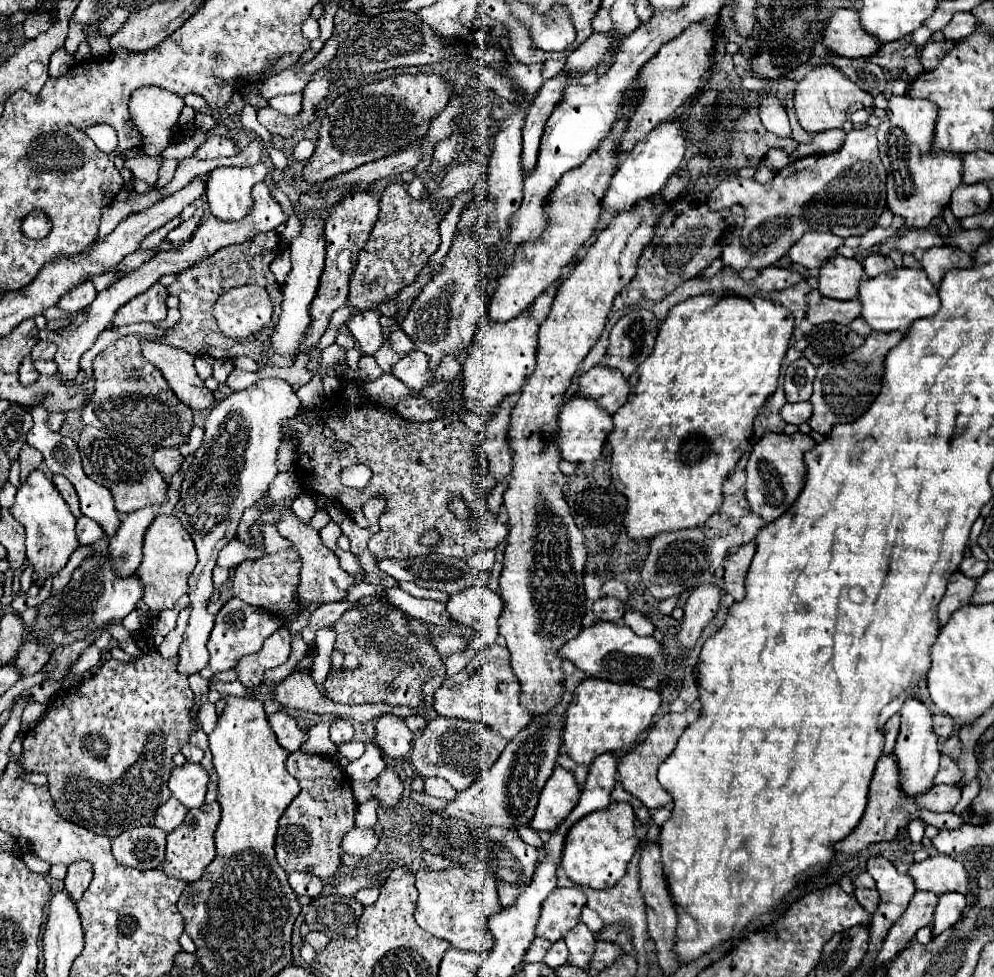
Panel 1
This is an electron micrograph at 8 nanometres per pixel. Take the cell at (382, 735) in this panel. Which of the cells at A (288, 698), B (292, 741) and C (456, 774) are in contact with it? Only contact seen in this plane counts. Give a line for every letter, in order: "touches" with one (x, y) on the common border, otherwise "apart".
A: touches (393, 714)
B: apart
C: touches (411, 744)

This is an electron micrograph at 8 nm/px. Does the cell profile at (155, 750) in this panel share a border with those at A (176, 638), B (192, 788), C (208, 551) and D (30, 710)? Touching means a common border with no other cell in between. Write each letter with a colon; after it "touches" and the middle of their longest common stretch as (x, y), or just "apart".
A: touches (164, 657)
B: touches (168, 781)
C: touches (177, 668)
D: touches (38, 720)

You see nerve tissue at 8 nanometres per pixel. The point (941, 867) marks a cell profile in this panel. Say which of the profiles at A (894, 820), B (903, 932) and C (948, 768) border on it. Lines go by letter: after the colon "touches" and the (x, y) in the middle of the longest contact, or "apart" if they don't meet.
A: apart
B: touches (928, 890)
C: apart

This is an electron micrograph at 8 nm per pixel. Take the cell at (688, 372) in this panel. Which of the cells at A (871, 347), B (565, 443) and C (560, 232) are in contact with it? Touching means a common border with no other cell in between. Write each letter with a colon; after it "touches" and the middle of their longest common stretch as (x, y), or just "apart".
A: apart
B: touches (612, 430)
C: apart

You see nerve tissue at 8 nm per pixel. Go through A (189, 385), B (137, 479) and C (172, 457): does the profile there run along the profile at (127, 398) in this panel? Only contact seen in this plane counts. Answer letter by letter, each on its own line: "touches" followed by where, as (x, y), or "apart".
A: touches (161, 373)
B: touches (119, 440)
C: touches (164, 447)

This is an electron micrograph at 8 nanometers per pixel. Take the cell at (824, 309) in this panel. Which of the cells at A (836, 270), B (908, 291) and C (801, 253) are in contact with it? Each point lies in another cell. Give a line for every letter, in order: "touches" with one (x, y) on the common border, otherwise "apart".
A: touches (834, 298)
B: touches (860, 307)
C: apart

